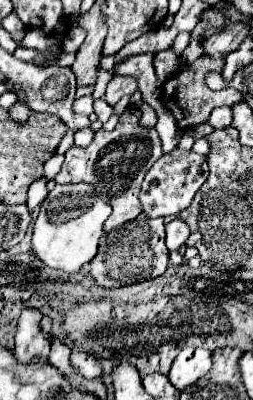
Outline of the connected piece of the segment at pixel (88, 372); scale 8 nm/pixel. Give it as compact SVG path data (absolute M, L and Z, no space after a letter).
M71 351L71 365L85 377L85 379L93 379L93 377L101 377L101 363L93 357L87 355L83 351Z

